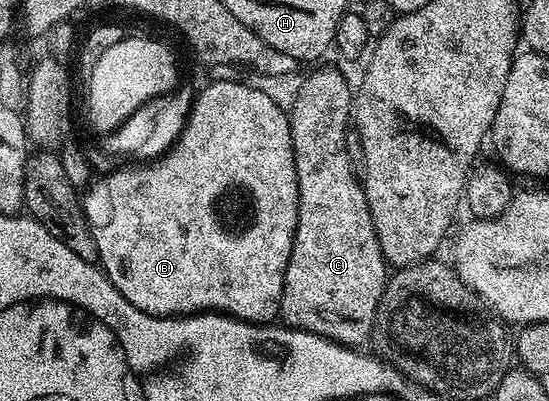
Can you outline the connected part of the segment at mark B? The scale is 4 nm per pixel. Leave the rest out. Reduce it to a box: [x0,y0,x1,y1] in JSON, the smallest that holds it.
[80,82,298,324]

